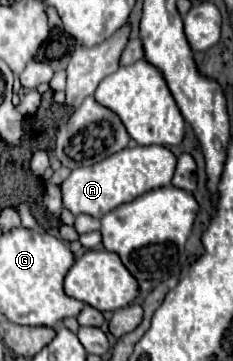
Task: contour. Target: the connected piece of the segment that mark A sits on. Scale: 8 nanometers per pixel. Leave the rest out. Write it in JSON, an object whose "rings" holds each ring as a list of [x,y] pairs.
{"rings":[[[166,146],[124,148],[94,166],[72,170],[70,176],[62,182],[62,204],[74,216],[90,214],[94,218],[102,218],[110,210],[138,198],[148,190],[168,186],[174,174],[174,166],[176,156]]]}

